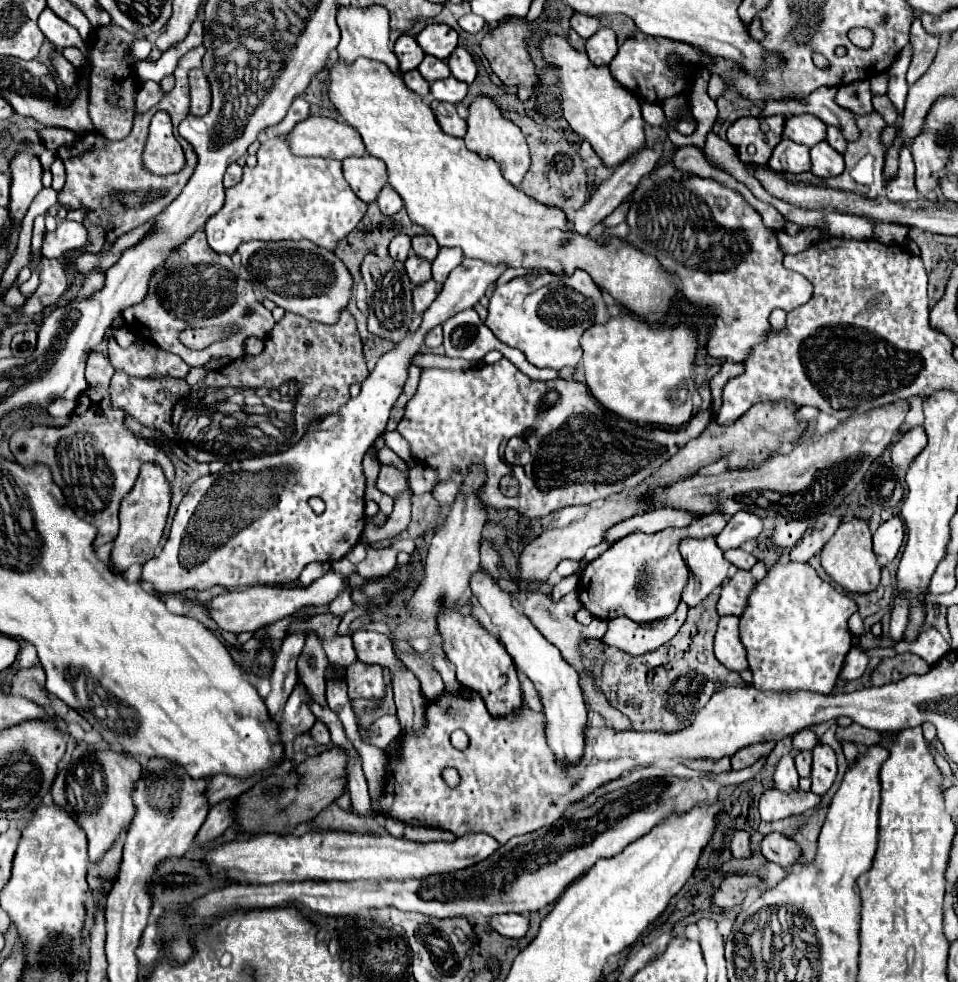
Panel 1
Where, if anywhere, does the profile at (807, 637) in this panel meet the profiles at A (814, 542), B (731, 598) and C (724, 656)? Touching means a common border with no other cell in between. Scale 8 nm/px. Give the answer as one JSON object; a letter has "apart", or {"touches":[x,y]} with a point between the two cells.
{"A":{"touches":[797,560]},"B":{"touches":[750,591]},"C":{"touches":[742,642]}}

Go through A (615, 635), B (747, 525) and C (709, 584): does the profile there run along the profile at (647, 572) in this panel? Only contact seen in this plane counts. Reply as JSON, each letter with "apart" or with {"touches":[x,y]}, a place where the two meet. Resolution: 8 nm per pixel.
{"A":{"touches":[648,621]},"B":{"touches":[723,528]},"C":{"touches":[683,557]}}

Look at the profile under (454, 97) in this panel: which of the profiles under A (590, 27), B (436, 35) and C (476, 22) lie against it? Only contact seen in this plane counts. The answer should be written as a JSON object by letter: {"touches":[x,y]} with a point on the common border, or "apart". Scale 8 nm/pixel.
{"A":"apart","B":"apart","C":"apart"}

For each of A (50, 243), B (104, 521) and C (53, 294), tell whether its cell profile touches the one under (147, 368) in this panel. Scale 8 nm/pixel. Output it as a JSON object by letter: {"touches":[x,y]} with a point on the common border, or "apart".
{"A":"apart","B":{"touches":[110,362]},"C":"apart"}

